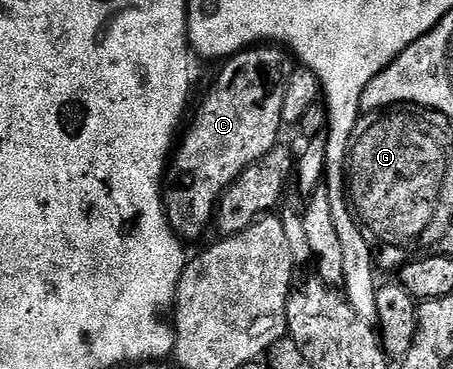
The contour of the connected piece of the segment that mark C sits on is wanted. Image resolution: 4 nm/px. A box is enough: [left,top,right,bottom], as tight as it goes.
[163,44,295,239]

